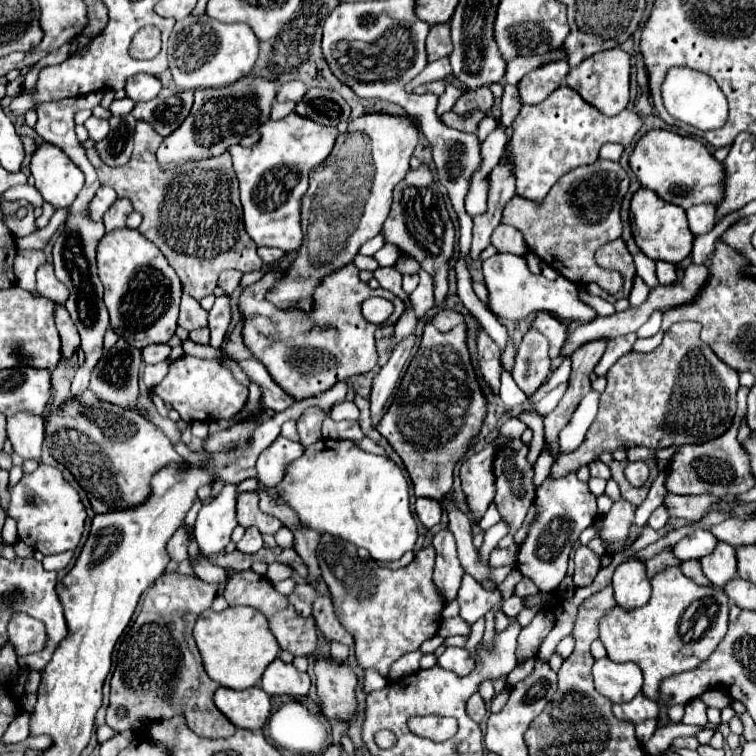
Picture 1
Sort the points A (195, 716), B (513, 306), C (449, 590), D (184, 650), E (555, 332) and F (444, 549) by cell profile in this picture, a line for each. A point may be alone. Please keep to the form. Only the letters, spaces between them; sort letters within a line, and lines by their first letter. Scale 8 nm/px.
A D
B
C F
E

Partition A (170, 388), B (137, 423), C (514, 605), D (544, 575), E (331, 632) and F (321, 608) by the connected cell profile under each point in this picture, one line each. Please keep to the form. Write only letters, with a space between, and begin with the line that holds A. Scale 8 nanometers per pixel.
A
B
C
D
E F

